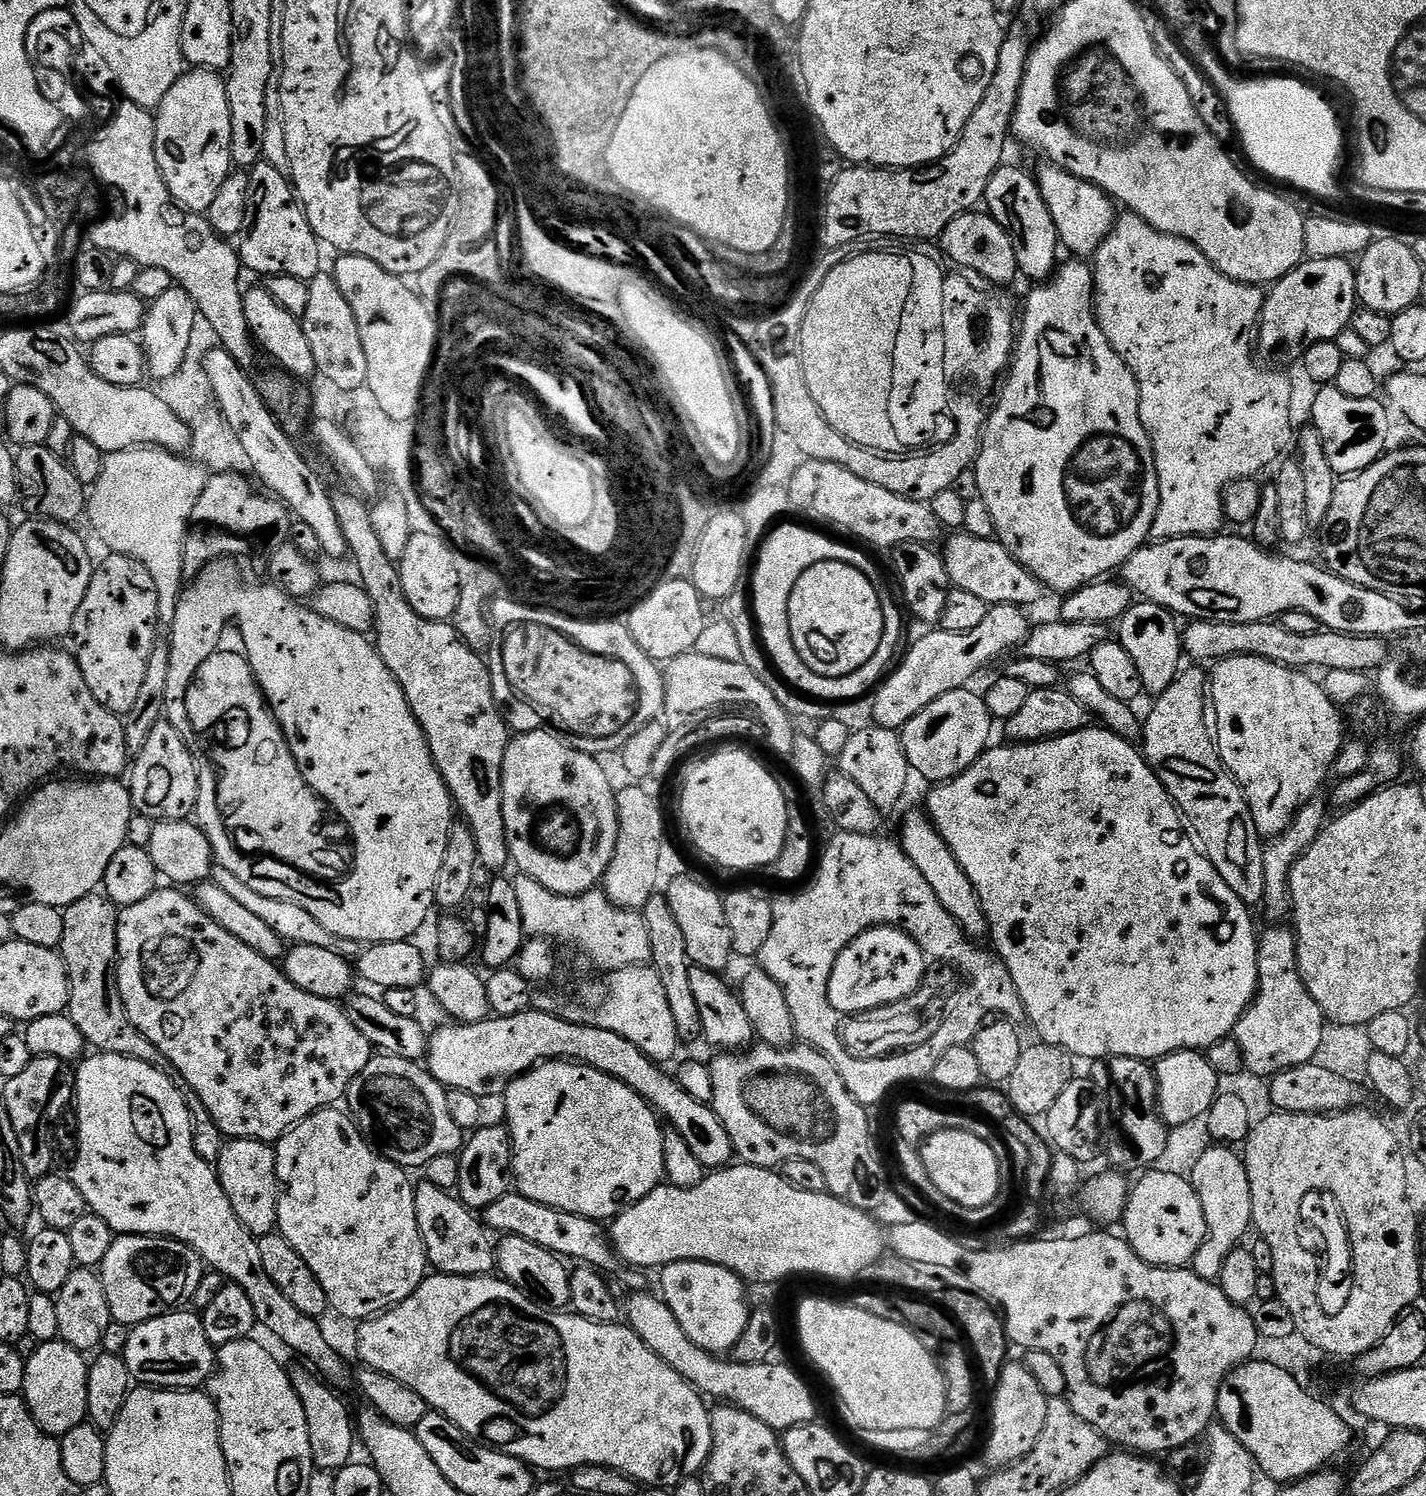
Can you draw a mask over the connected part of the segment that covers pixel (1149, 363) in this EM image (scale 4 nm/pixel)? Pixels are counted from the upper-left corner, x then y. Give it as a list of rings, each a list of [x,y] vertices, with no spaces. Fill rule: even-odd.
[[[1125,211],[1123,214],[1117,215],[1116,224],[1112,228],[1111,234],[1096,251],[1094,257],[1094,315],[1102,334],[1106,334],[1106,342],[1110,342],[1110,346],[1119,354],[1122,362],[1126,362],[1126,366],[1136,375],[1140,391],[1142,426],[1146,430],[1154,450],[1160,505],[1158,506],[1158,514],[1154,514],[1151,535],[1153,541],[1173,540],[1175,536],[1217,535],[1223,529],[1220,527],[1225,527],[1226,524],[1224,507],[1222,506],[1224,487],[1235,480],[1259,477],[1259,472],[1263,468],[1270,467],[1272,463],[1275,465],[1285,455],[1283,452],[1293,443],[1292,384],[1280,373],[1283,371],[1261,366],[1254,355],[1254,337],[1260,323],[1260,311],[1264,305],[1265,295],[1263,287],[1243,284],[1219,272],[1206,258],[1206,254],[1202,254],[1202,250],[1198,250],[1198,246],[1194,246],[1188,240],[1154,230],[1154,226],[1150,226],[1133,212]]]

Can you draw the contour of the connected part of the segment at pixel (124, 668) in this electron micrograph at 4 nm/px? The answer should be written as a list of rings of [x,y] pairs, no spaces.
[[[108,554],[105,557],[101,564],[99,561],[93,567],[86,598],[82,598],[78,614],[74,614],[70,648],[82,670],[82,678],[86,678],[86,686],[90,686],[90,694],[94,694],[94,698],[98,698],[98,702],[102,702],[106,710],[123,718],[130,710],[134,710],[134,701],[138,699],[142,681],[146,679],[146,665],[149,664],[150,654],[158,643],[156,619],[160,616],[162,594],[158,586],[154,586],[154,578],[150,578],[150,570],[146,570],[142,562],[115,554]]]

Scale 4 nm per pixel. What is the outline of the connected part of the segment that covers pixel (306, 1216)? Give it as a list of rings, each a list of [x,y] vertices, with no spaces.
[[[336,1106],[318,1109],[313,1116],[308,1116],[301,1124],[296,1124],[289,1132],[284,1133],[279,1140],[275,1141],[276,1183],[278,1185],[276,1222],[279,1235],[284,1236],[286,1242],[290,1242],[290,1246],[294,1246],[294,1250],[298,1250],[302,1262],[306,1262],[306,1266],[310,1266],[314,1278],[318,1278],[322,1290],[326,1290],[329,1309],[333,1313],[336,1311],[338,1315],[345,1316],[348,1320],[363,1322],[396,1307],[406,1298],[410,1298],[410,1294],[414,1294],[414,1290],[418,1290],[418,1286],[423,1282],[425,1276],[429,1275],[430,1265],[422,1242],[422,1234],[418,1230],[414,1180],[408,1177],[411,1175],[405,1169],[395,1164],[393,1160],[385,1158],[369,1143],[357,1128],[356,1121],[347,1111],[339,1112],[338,1109],[339,1107]]]

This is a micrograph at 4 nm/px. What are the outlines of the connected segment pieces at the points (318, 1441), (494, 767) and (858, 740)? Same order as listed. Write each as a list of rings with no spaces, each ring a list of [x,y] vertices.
[[[311,1367],[292,1368],[292,1385],[306,1410],[306,1426],[310,1430],[312,1463],[321,1472],[337,1473],[353,1459],[352,1447],[358,1444],[358,1432],[354,1427],[354,1416],[339,1400],[337,1393]]]
[[[337,491],[332,505],[334,515],[338,517],[338,523],[342,526],[342,534],[346,534],[351,559],[356,559],[356,568],[360,571],[359,583],[364,585],[366,594],[370,594],[372,599],[375,646],[380,652],[380,657],[386,662],[386,666],[394,674],[394,678],[402,686],[410,710],[426,734],[436,769],[446,782],[455,811],[465,816],[461,817],[474,834],[480,864],[496,872],[492,874],[503,873],[500,871],[506,866],[509,867],[510,864],[506,822],[504,821],[504,795],[502,794],[502,766],[508,749],[510,729],[505,724],[500,714],[500,707],[496,705],[496,699],[492,693],[492,673],[488,670],[485,657],[481,653],[470,650],[470,646],[464,644],[451,623],[422,618],[416,613],[414,606],[406,602],[399,567],[386,554],[386,550],[382,550],[382,542],[378,539],[378,534],[374,534],[369,501],[359,500],[359,498],[364,498],[351,491],[348,492]]]
[[[856,728],[850,742],[846,742],[846,750],[838,758],[839,771],[853,779],[862,787],[863,793],[870,796],[870,800],[877,808],[884,810],[887,804],[896,804],[904,796],[908,788],[910,769],[906,750],[902,746],[900,732],[894,728]]]

